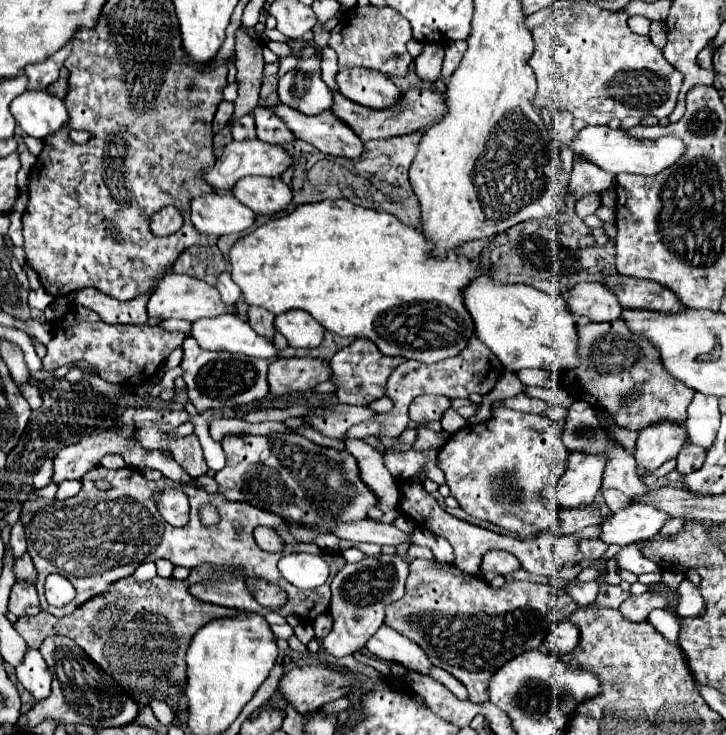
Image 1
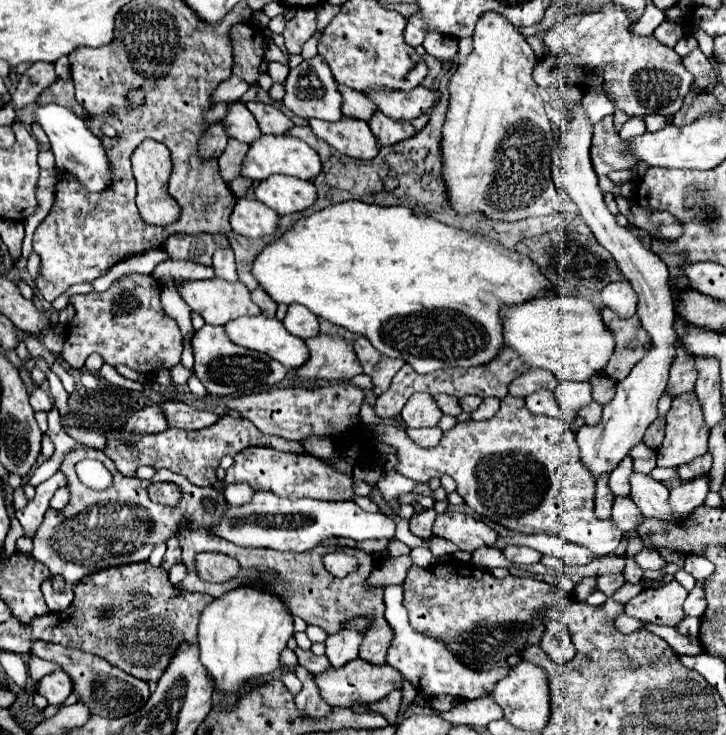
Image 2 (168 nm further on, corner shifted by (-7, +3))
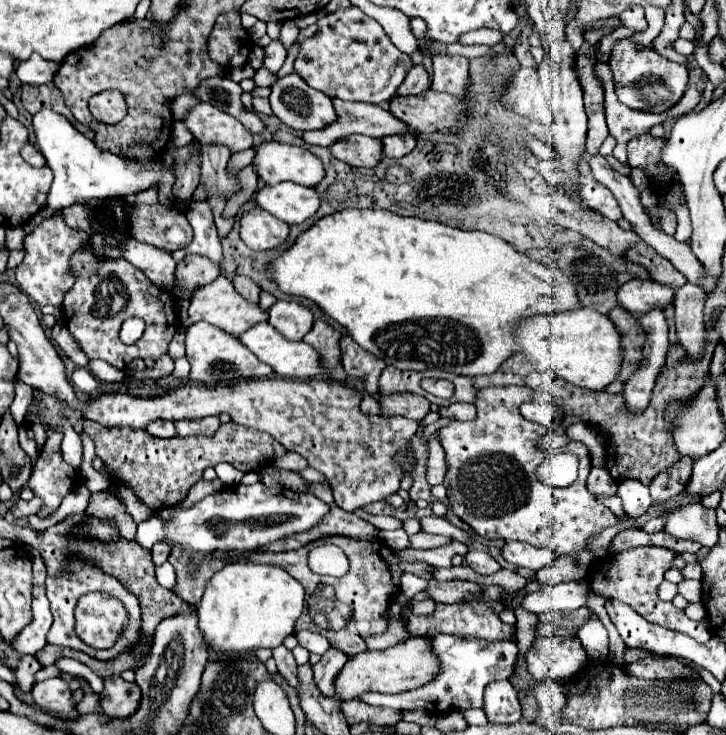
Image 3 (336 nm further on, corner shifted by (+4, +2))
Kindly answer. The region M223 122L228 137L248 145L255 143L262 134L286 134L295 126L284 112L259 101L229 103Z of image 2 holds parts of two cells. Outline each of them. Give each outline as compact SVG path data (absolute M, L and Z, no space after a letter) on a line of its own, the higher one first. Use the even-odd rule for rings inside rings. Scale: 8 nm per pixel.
M242 101L229 103L223 122L228 137L236 138L248 145L255 143L256 139L262 136L256 117L245 107L245 103Z
M247 101L245 107L256 117L262 134L286 134L295 126L284 112L274 106L259 101Z

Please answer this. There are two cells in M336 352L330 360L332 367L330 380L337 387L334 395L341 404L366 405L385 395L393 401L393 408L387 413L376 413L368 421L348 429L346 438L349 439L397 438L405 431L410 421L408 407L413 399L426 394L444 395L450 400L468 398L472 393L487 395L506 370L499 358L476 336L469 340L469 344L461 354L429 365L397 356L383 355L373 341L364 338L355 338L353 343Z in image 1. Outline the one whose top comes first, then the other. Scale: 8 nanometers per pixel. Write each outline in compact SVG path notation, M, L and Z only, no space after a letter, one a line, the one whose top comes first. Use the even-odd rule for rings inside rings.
M476 336L469 340L469 344L461 354L444 361L424 365L419 361L405 360L389 375L386 386L385 395L393 401L393 408L387 413L376 413L368 421L353 425L347 430L346 438L361 440L366 437L397 438L405 431L410 421L408 407L413 399L426 394L444 395L450 400L468 398L472 393L487 395L497 385L505 370L499 358Z
M355 338L353 343L336 352L330 360L332 367L330 380L337 387L334 395L341 404L366 405L384 397L389 375L405 361L405 358L383 355L373 341L364 338Z

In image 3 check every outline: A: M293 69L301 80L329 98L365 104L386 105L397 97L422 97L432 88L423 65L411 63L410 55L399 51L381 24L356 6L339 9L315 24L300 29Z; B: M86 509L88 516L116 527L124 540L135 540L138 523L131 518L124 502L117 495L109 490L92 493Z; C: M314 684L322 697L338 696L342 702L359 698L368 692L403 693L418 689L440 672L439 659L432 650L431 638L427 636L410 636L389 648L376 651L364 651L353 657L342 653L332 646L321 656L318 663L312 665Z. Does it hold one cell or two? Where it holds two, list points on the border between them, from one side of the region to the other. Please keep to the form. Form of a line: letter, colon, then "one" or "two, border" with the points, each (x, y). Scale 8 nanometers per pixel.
A: two, border (413, 65), (406, 71), (394, 91), (394, 98)
B: one
C: two, border (348, 658), (335, 677), (333, 687), (336, 695)

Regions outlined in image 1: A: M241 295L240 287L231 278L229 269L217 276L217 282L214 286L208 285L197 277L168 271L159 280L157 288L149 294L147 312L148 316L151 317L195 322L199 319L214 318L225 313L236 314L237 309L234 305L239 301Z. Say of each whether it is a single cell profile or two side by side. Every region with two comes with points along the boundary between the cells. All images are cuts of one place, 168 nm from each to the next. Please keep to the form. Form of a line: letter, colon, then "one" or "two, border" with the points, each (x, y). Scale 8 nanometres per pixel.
A: two, border (214, 285), (218, 290), (221, 301), (226, 305), (233, 306)

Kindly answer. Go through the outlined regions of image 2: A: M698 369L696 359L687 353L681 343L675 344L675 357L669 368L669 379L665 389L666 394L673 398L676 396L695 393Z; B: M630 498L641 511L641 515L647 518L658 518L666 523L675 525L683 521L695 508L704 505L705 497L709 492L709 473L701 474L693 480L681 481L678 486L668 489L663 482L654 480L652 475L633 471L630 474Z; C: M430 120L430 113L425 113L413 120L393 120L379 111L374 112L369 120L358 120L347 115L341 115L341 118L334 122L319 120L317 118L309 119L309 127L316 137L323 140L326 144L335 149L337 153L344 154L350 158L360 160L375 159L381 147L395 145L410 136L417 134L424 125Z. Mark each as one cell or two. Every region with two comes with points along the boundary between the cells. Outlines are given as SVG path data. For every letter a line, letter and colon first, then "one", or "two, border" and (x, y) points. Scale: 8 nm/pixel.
A: one
B: two, border (669, 489), (667, 495), (668, 508), (673, 516), (681, 516), (683, 518)
C: two, border (367, 121), (371, 133), (381, 146)

